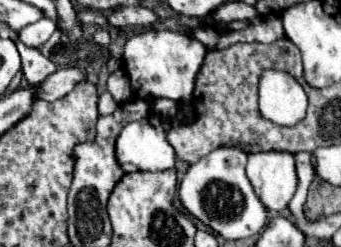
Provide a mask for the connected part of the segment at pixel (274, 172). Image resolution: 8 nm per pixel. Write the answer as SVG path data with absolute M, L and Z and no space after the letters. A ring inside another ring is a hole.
M274 150L248 154L246 174L268 210L280 212L288 208L298 188L294 154Z

